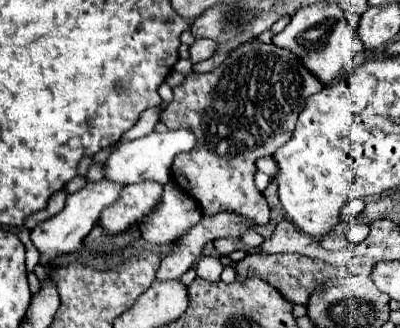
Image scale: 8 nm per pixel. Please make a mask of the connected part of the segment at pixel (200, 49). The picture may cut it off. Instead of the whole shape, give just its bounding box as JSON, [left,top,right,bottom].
[190,39,216,63]

